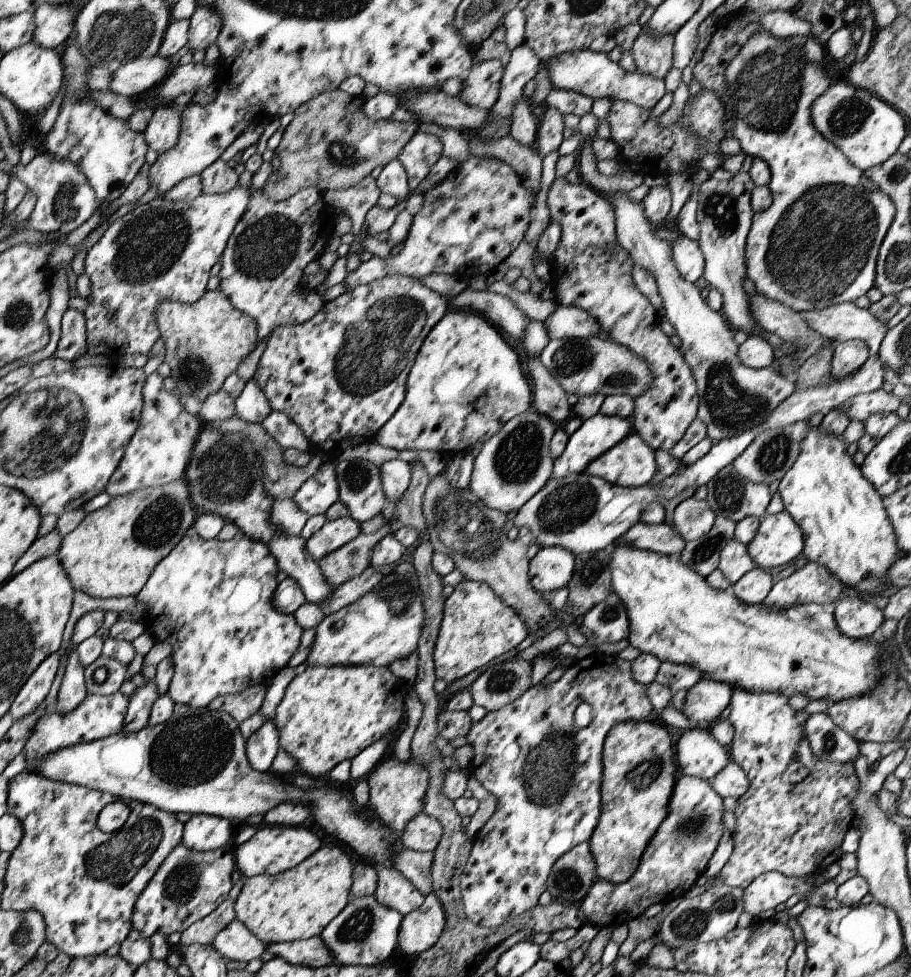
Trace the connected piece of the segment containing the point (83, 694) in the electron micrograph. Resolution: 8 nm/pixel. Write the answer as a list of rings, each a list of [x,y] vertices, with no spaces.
[[[73,650],[67,660],[65,673],[56,696],[58,712],[67,715],[88,696],[85,683],[85,668],[80,662],[79,654]]]

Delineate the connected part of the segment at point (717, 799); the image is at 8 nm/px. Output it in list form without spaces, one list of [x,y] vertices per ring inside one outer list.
[[[683,775],[675,782],[667,817],[644,849],[636,872],[626,882],[617,885],[597,878],[579,904],[588,924],[615,928],[642,917],[650,905],[669,905],[684,898],[696,879],[704,874],[708,860],[718,848],[722,832],[727,832],[722,822],[723,810],[726,809],[722,797],[712,788],[710,781]]]

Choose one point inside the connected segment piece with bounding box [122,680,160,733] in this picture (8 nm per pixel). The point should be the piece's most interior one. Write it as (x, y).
(140, 704)

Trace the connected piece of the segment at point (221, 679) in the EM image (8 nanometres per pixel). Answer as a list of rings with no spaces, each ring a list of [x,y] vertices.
[[[240,528],[238,529],[235,537],[229,541],[219,541],[216,539],[206,539],[198,536],[198,533],[194,529],[190,529],[188,534],[172,549],[172,552],[168,553],[166,558],[163,558],[150,573],[145,587],[135,596],[138,602],[146,604],[147,613],[144,618],[141,618],[145,630],[147,631],[147,621],[149,622],[166,622],[162,624],[162,628],[154,628],[154,630],[160,630],[160,632],[170,632],[169,642],[172,646],[171,658],[173,659],[174,674],[168,687],[167,695],[175,702],[187,705],[192,705],[196,708],[206,707],[213,702],[214,699],[219,696],[236,694],[245,691],[247,688],[262,685],[267,687],[270,681],[282,671],[288,664],[288,660],[292,658],[294,652],[300,644],[300,639],[303,628],[296,622],[294,615],[287,615],[286,613],[276,612],[273,601],[274,590],[278,586],[278,580],[276,580],[276,574],[279,572],[279,566],[276,558],[274,558],[272,552],[270,552],[268,546],[266,546],[261,540],[252,540],[249,536],[246,536]]]

